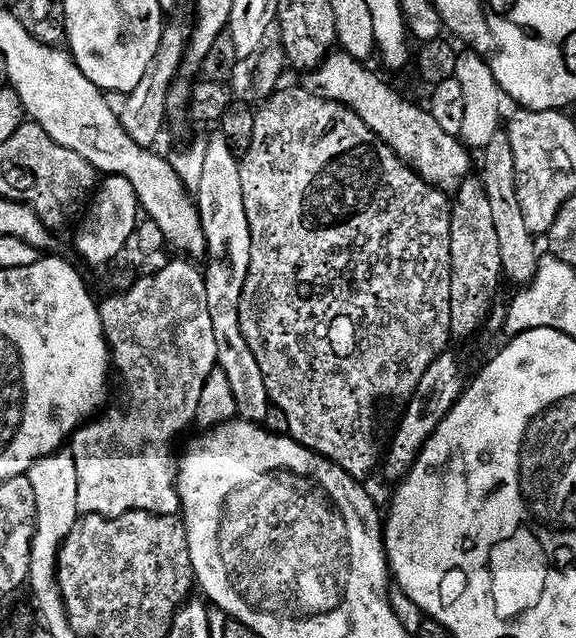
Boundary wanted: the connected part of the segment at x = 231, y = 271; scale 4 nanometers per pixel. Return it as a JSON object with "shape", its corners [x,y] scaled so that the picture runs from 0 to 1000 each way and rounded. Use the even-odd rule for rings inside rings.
{"shape":[[[372,205],[356,226],[358,249],[351,281],[340,298],[340,320],[358,375],[361,418],[354,425],[356,455],[373,520],[378,574],[396,589],[410,625],[413,654],[422,660],[457,665],[467,647],[472,647],[464,600],[438,547],[417,519],[417,469],[422,467],[424,444],[429,442],[431,418],[436,417],[436,356],[431,354],[424,303],[418,298],[418,254],[385,207]]]}

